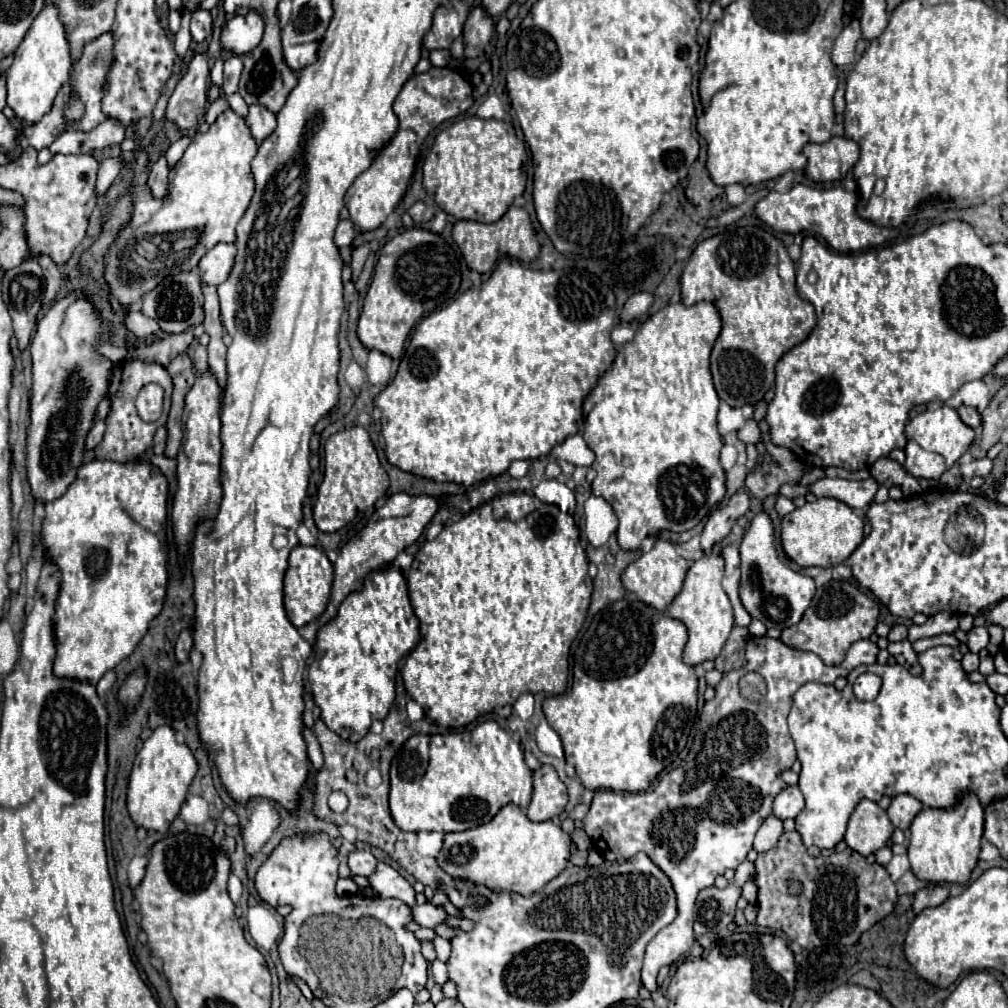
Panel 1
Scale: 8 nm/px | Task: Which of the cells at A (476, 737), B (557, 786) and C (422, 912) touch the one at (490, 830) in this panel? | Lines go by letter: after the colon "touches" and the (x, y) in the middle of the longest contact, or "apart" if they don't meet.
A: touches (489, 820)
B: touches (536, 821)
C: apart

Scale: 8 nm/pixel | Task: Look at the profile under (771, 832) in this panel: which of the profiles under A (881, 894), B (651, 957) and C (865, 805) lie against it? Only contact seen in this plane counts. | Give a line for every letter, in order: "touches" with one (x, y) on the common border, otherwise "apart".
A: touches (773, 846)
B: touches (758, 829)
C: apart

